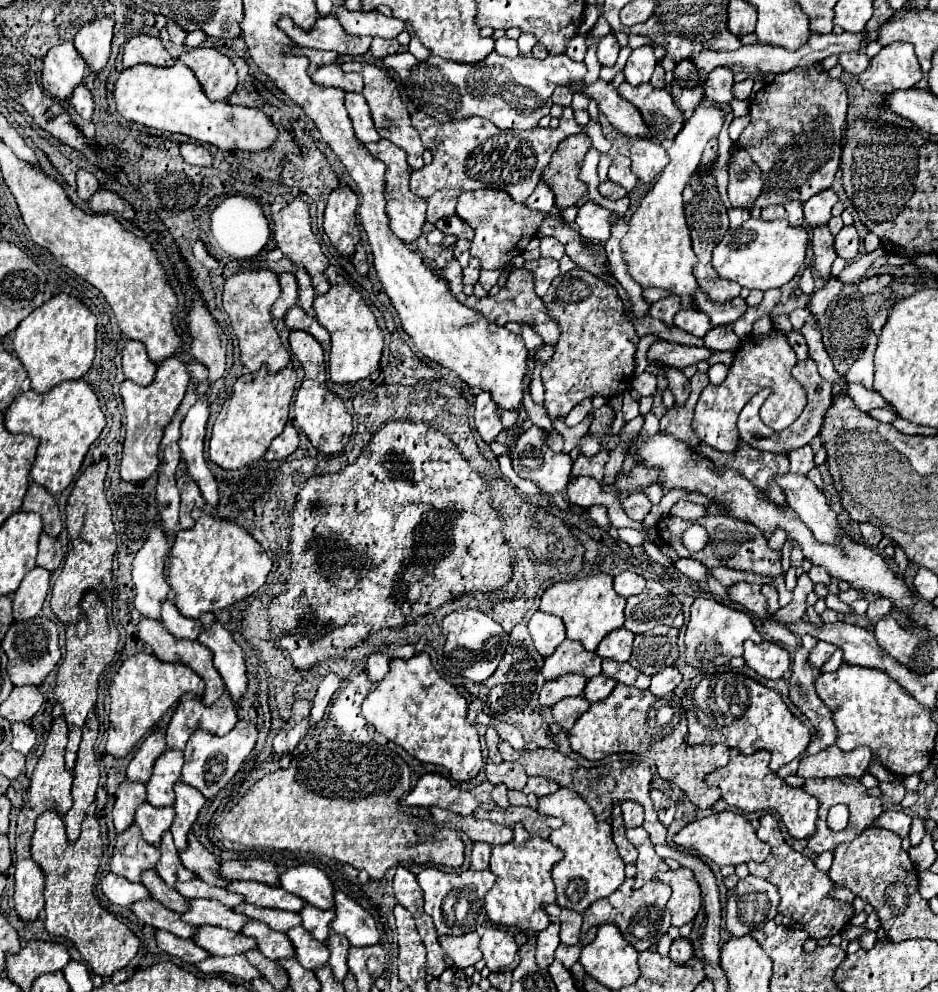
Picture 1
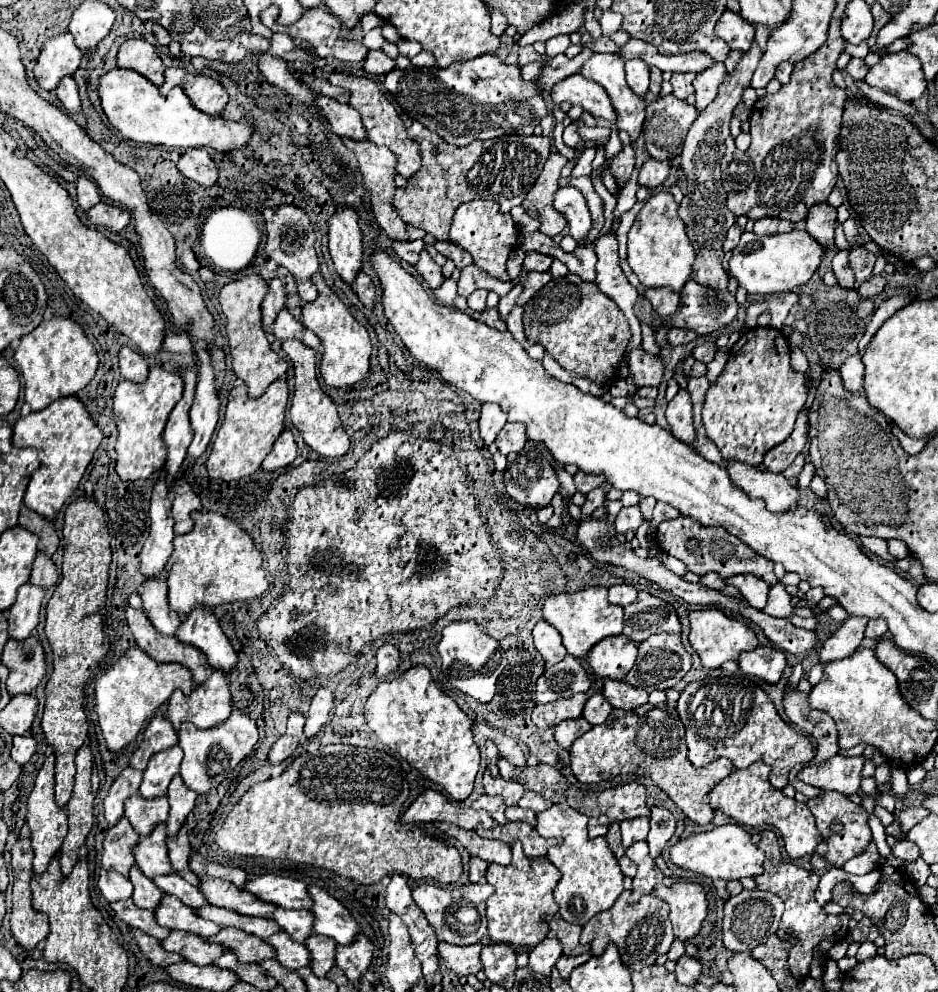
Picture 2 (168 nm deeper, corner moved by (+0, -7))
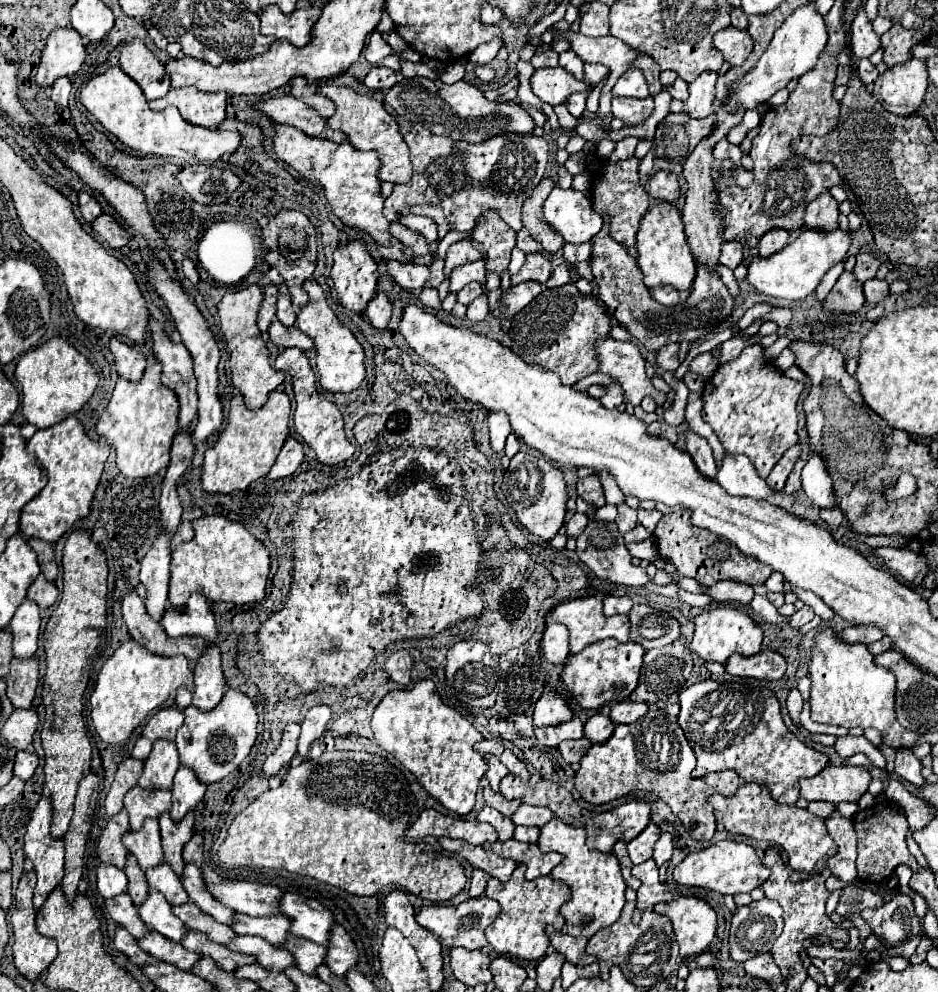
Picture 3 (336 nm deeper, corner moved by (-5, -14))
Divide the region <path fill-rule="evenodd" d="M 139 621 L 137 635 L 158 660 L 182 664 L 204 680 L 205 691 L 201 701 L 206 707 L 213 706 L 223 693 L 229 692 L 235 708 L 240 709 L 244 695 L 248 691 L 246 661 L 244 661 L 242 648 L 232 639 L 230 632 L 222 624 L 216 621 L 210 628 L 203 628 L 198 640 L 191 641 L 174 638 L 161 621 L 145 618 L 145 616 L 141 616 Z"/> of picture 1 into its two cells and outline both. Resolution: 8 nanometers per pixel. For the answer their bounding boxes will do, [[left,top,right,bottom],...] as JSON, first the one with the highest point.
[[137,616,227,707],[197,621,248,709]]

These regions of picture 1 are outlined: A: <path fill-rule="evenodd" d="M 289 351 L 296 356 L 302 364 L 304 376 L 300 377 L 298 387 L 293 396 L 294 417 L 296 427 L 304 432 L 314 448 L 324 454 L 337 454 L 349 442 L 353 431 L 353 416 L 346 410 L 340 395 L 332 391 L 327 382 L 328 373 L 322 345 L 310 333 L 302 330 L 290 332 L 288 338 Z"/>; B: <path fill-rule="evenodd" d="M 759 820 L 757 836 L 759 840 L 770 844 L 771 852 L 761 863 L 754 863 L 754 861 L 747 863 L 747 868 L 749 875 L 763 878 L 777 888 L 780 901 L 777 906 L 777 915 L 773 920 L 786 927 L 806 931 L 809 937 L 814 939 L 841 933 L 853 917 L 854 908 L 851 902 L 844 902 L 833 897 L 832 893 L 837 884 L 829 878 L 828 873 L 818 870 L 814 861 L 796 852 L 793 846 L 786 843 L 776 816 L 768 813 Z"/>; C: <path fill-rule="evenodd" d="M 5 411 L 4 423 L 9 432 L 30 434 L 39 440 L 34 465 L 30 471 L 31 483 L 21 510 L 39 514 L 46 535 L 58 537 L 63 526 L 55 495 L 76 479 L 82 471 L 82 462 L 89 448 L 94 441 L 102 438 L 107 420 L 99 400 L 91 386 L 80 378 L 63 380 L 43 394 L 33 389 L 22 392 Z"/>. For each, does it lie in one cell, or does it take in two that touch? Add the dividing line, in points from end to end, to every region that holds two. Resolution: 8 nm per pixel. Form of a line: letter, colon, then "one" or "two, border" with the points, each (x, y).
A: one
B: one
C: two, border (31, 483), (40, 483), (54, 495)

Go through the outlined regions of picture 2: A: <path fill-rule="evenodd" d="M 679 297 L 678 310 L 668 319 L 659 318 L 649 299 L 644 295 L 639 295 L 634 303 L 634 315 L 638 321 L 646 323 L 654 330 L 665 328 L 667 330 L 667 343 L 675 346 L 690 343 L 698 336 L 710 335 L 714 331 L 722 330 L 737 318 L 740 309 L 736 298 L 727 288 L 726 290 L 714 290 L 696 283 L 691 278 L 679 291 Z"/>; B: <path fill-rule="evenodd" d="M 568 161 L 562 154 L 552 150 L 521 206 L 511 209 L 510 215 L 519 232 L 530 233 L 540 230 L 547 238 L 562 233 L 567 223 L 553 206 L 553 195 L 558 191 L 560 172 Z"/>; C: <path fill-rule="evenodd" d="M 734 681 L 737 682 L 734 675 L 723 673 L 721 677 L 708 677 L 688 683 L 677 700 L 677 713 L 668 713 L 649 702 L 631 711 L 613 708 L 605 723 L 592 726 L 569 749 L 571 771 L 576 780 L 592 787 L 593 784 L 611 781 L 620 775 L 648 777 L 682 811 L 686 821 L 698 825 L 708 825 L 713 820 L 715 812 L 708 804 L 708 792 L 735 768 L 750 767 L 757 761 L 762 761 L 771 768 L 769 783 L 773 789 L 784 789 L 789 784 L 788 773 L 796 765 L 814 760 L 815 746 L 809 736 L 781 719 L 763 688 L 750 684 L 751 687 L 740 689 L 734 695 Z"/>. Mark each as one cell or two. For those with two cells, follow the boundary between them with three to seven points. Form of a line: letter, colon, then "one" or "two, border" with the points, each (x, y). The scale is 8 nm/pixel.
A: two, border (667, 330), (670, 327), (687, 328), (699, 335)
B: two, border (521, 205), (538, 222), (539, 229)
C: two, border (677, 712), (684, 727), (686, 755), (695, 766), (703, 766), (723, 756), (734, 768)

